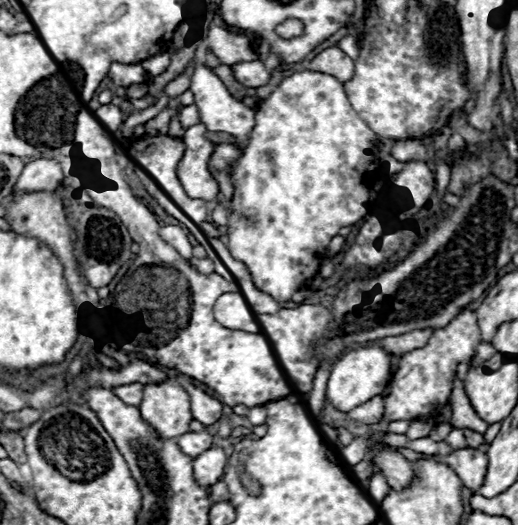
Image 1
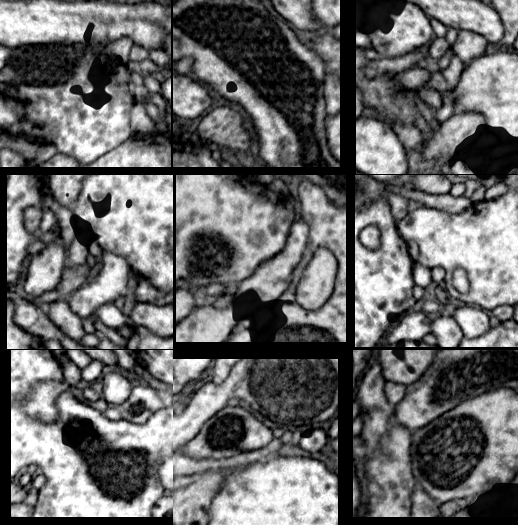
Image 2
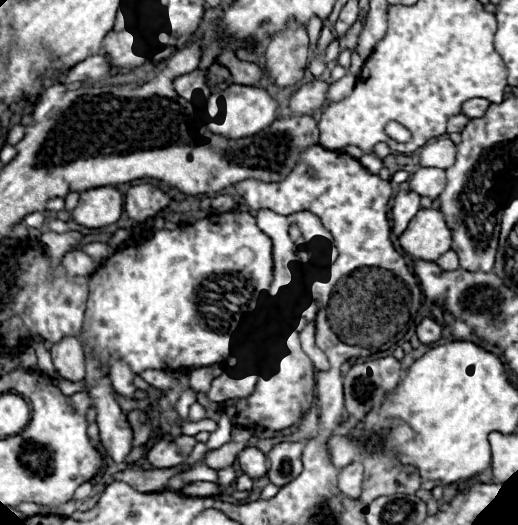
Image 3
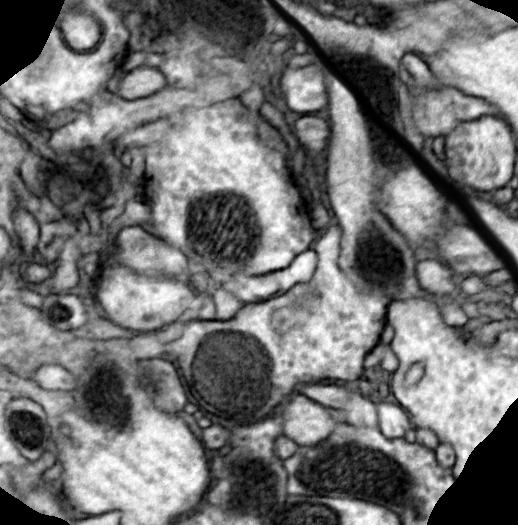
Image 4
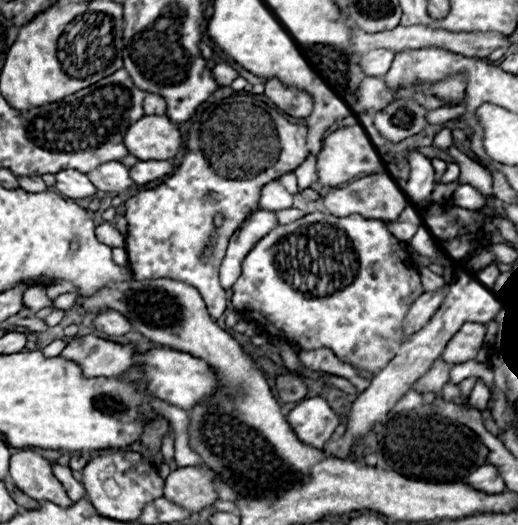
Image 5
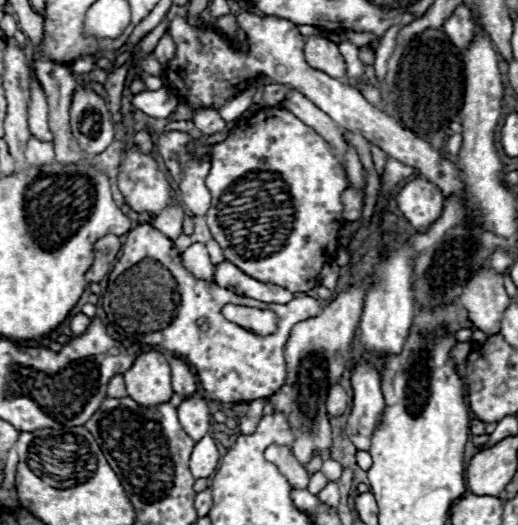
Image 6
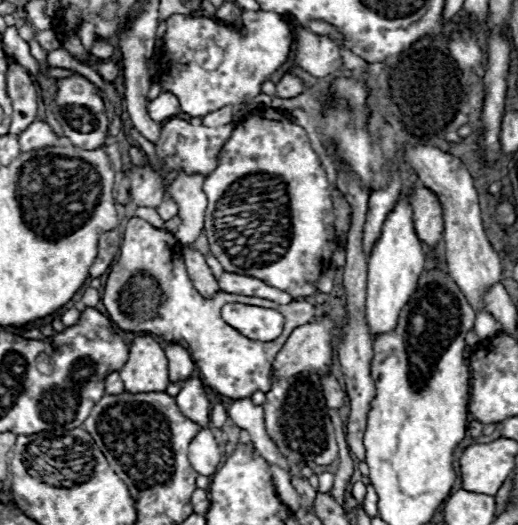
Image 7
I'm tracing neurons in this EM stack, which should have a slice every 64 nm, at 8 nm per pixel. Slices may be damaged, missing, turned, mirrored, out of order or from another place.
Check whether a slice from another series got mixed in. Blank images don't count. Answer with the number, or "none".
none

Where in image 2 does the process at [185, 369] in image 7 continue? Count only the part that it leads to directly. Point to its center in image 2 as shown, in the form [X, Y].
[416, 325]

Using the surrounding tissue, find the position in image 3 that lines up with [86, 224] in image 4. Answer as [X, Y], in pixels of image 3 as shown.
[202, 433]

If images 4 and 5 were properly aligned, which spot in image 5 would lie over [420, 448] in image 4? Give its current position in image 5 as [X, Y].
[33, 175]

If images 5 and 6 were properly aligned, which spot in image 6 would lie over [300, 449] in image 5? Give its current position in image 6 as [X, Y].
[446, 209]

